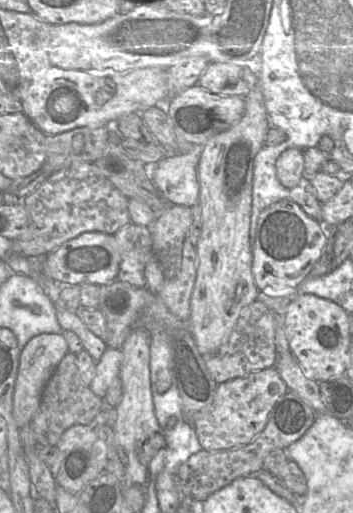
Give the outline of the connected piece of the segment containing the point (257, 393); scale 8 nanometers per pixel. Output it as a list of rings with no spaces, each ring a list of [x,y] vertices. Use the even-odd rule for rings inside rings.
[[[276,367],[219,383],[210,410],[195,416],[193,428],[202,449],[231,450],[252,442],[265,428],[274,405],[288,391]]]

